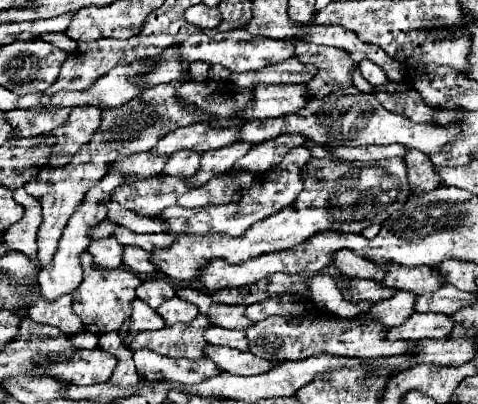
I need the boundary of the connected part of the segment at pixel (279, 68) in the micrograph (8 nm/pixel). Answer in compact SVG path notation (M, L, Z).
M291 57L283 63L267 65L257 71L231 73L231 81L239 87L251 87L259 83L307 83L313 75L315 69L311 69L311 65L303 65L295 57Z

